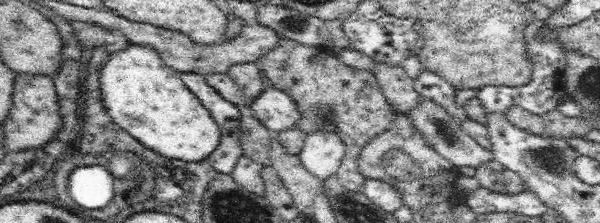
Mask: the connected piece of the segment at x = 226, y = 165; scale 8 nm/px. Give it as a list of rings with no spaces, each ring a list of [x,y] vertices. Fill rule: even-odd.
[[[185,73],[181,75],[181,80],[196,95],[202,106],[210,112],[210,117],[218,126],[218,145],[206,155],[207,161],[217,172],[230,174],[234,163],[243,153],[239,142],[238,117],[240,117],[240,110],[222,98],[213,87],[210,87],[203,75]]]

